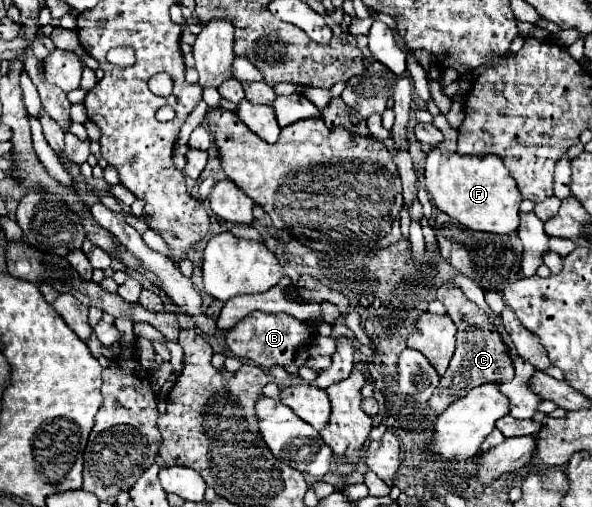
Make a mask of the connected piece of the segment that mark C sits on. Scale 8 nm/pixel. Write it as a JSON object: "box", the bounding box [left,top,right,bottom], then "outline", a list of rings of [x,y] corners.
{"box":[428,283,514,415],"outline":[[[444,283],[438,289],[436,297],[448,309],[448,315],[452,317],[452,321],[458,327],[458,339],[456,339],[454,357],[452,357],[444,377],[440,379],[440,383],[438,383],[434,395],[430,397],[430,403],[428,403],[432,407],[432,411],[438,415],[450,403],[454,403],[456,399],[464,397],[468,391],[472,391],[474,387],[478,387],[482,383],[496,383],[496,381],[512,379],[514,367],[512,367],[512,359],[510,359],[508,347],[504,345],[500,333],[490,323],[488,315],[482,309],[478,309],[476,303],[468,301],[464,297],[464,293],[458,287],[454,287],[452,283]]]}

